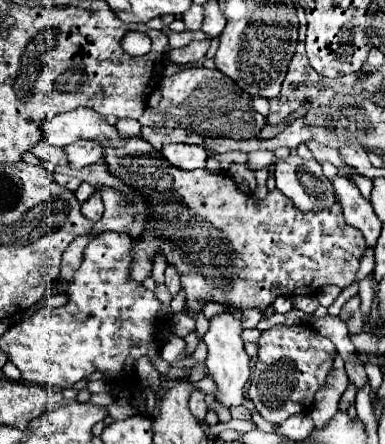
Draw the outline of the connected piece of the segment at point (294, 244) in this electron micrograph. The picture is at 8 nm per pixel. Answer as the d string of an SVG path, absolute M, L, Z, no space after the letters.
M74 109L70 113L54 115L54 119L46 119L44 133L46 139L56 147L66 147L78 139L100 141L108 171L148 201L148 223L134 243L130 279L142 283L146 277L150 277L154 255L162 253L166 263L176 267L182 289L186 293L186 309L194 315L202 313L206 301L234 307L238 311L266 311L268 305L280 295L316 295L316 291L324 285L338 285L340 289L344 289L356 279L360 257L366 251L366 241L362 239L362 233L358 229L346 225L338 203L320 211L302 213L278 189L270 191L262 201L258 201L252 195L244 193L238 183L224 173L210 173L206 169L190 173L178 171L178 167L162 159L162 151L154 149L140 135L128 139L120 137L114 125L108 125L102 115L90 109Z

